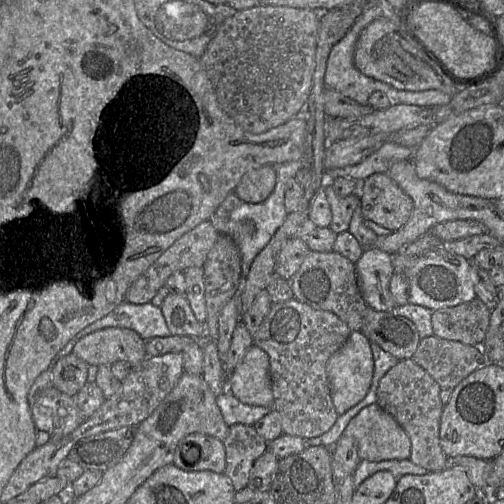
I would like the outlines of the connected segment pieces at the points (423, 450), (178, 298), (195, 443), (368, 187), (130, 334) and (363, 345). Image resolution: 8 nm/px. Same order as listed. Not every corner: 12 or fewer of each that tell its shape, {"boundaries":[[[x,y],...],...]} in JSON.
{"boundaries":[[[411,358],[380,380],[376,403],[411,441],[410,461],[447,470],[439,384]],[[169,293],[161,310],[171,336],[197,339],[205,326],[185,294]],[[189,434],[172,464],[184,471],[223,473],[224,443]],[[387,173],[357,182],[365,220],[391,231],[414,203]],[[108,327],[77,341],[72,353],[89,366],[138,366],[145,340]],[[352,332],[326,364],[338,415],[372,384],[370,340]]]}

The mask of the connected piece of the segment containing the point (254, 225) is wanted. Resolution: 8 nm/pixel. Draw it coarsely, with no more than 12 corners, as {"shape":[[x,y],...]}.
{"shape":[[305,159],[271,166],[273,192],[257,204],[230,193],[209,219],[239,248],[244,291],[252,262],[288,215],[287,181]]}

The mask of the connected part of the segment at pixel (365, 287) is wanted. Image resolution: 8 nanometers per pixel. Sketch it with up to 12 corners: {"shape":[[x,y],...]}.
{"shape":[[365,248],[355,263],[367,305],[376,311],[397,307],[390,292],[392,256]]}

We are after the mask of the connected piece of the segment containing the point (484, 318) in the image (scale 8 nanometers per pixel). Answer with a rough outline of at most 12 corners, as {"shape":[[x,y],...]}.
{"shape":[[479,298],[434,310],[433,336],[481,345],[491,309]]}

